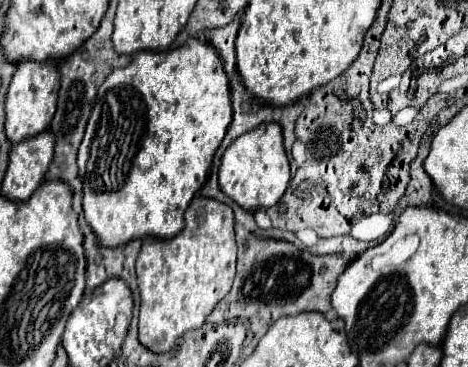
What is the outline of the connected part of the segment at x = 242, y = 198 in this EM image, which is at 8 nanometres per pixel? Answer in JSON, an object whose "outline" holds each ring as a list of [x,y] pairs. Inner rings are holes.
{"outline":[[[264,122],[242,134],[242,138],[236,138],[236,142],[232,142],[222,154],[218,178],[222,192],[236,200],[244,210],[254,212],[260,208],[272,208],[290,182],[290,162],[284,150],[282,126],[278,122]]]}

